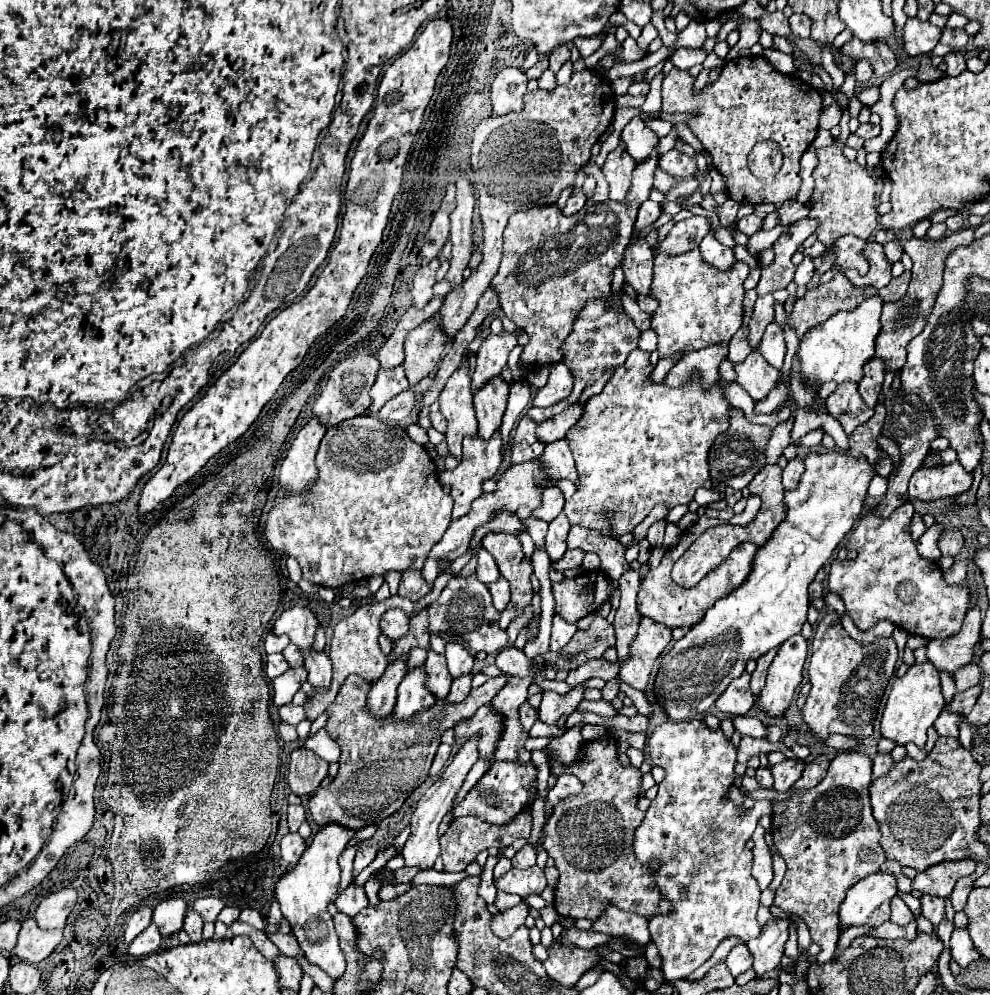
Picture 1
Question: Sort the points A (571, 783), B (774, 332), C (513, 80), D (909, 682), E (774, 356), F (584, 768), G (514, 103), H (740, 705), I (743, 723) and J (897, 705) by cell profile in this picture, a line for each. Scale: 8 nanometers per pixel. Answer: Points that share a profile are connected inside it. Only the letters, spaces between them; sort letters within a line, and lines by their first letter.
A
B E
C G
D J
F
H
I

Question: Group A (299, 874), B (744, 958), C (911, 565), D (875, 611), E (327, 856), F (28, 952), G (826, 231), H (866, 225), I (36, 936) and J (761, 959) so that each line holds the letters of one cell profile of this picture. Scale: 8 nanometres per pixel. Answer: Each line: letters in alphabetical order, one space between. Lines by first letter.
A E
B
C D
F I
G H
J

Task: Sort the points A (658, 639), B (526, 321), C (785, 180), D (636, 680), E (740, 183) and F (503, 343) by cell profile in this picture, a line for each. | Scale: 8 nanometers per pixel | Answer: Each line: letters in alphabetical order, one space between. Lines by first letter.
A D
B
C E
F

